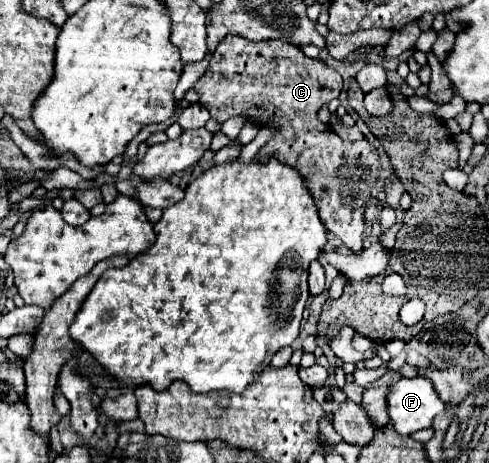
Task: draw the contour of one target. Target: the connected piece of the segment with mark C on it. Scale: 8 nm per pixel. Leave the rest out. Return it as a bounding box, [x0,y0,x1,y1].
[195,35,381,251]

